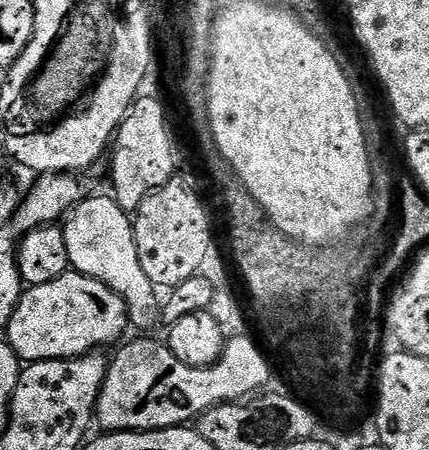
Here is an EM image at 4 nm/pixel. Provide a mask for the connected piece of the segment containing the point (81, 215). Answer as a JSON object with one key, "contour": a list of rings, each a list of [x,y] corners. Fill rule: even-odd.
{"contour":[[[112,195],[84,197],[66,217],[62,230],[67,242],[70,267],[78,274],[107,284],[125,299],[129,323],[139,332],[151,332],[162,321],[162,301],[158,287],[151,284],[139,262],[134,240],[133,223],[128,211],[122,209]]]}

